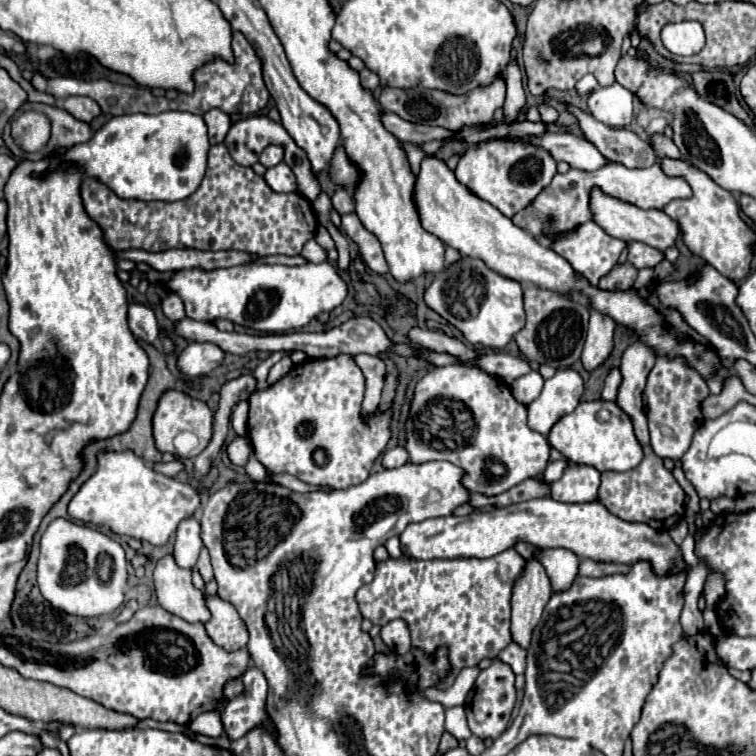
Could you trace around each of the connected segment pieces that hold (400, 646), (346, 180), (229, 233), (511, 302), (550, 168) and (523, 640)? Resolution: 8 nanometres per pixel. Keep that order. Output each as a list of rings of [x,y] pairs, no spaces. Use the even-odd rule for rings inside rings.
[[[393,620],[381,628],[381,638],[387,644],[391,652],[397,654],[407,654],[411,650],[411,638],[409,638],[409,628],[403,620]]]
[[[341,146],[335,150],[335,156],[333,156],[333,160],[331,160],[329,174],[331,174],[333,182],[337,182],[337,184],[341,184],[341,186],[355,186],[357,180],[359,180],[357,168],[349,162],[349,158],[345,156],[345,152],[343,152]]]
[[[223,144],[211,146],[207,176],[183,202],[123,200],[103,182],[89,176],[83,178],[81,198],[87,214],[103,228],[103,236],[113,250],[197,248],[213,252],[239,250],[253,256],[299,256],[303,244],[315,238],[317,230],[317,216],[305,196],[273,192],[263,176],[239,166]],[[187,214],[193,214],[193,224],[187,222]]]
[[[463,256],[451,266],[453,272],[441,272],[425,290],[425,304],[449,324],[459,328],[467,342],[489,348],[505,348],[509,340],[525,326],[523,288],[517,280],[491,270],[483,260]]]
[[[489,140],[485,144],[469,146],[461,156],[455,176],[475,196],[495,206],[507,218],[523,210],[557,174],[557,160],[541,146],[521,140]]]
[[[527,560],[521,576],[513,584],[511,636],[521,648],[529,648],[531,632],[539,622],[551,596],[551,582],[539,560]]]

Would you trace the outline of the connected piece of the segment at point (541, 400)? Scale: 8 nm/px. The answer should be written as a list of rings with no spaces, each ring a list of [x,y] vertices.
[[[571,368],[557,370],[553,378],[545,380],[541,396],[527,406],[529,428],[547,436],[549,428],[557,422],[557,416],[573,412],[581,402],[581,396],[583,396],[581,376]]]

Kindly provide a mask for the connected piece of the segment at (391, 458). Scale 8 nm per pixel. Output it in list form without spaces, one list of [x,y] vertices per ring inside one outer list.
[[[398,444],[396,448],[386,450],[381,458],[385,468],[396,468],[408,462],[409,454],[405,449],[405,446]]]

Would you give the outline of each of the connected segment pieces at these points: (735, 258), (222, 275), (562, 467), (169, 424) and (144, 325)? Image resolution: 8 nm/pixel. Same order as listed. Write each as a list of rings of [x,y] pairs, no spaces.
[[[659,158],[659,166],[667,176],[681,176],[687,180],[687,184],[693,190],[691,198],[677,198],[671,200],[663,212],[671,218],[675,218],[681,224],[681,234],[689,250],[701,258],[705,258],[719,274],[729,278],[735,284],[741,284],[741,280],[749,274],[749,264],[753,258],[751,244],[755,244],[755,234],[747,228],[747,224],[739,218],[739,208],[735,196],[717,186],[705,172],[699,168],[693,168],[693,164],[687,164],[679,158]]]
[[[307,262],[303,266],[247,264],[211,272],[177,270],[173,280],[167,282],[167,288],[183,298],[185,312],[191,320],[209,322],[213,318],[225,318],[269,334],[281,334],[309,324],[319,312],[337,308],[349,292],[347,282],[331,262]]]
[[[561,458],[561,460],[553,460],[553,462],[549,464],[549,468],[543,472],[543,476],[545,476],[545,480],[555,482],[555,480],[559,480],[559,478],[563,476],[565,470],[567,470],[567,460],[565,460],[565,458]]]
[[[165,390],[163,396],[159,398],[157,410],[153,414],[153,436],[155,436],[155,446],[159,452],[173,452],[175,454],[175,436],[179,432],[193,432],[199,438],[199,446],[197,446],[197,454],[207,446],[209,438],[211,438],[211,424],[213,424],[213,412],[209,410],[209,406],[203,400],[191,398],[185,392],[179,390]]]
[[[129,304],[129,328],[135,334],[135,338],[141,338],[145,342],[155,342],[159,336],[159,326],[155,312],[149,304]]]

